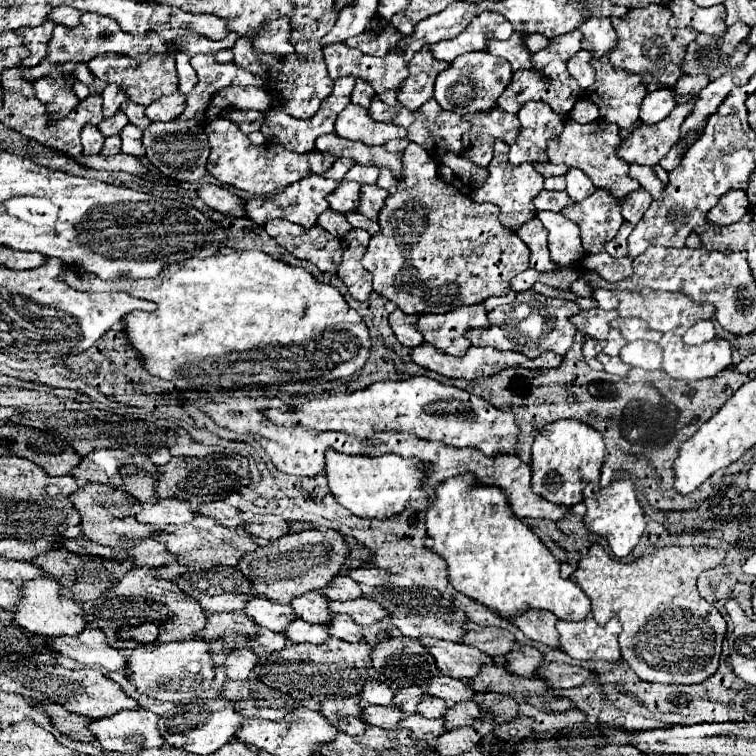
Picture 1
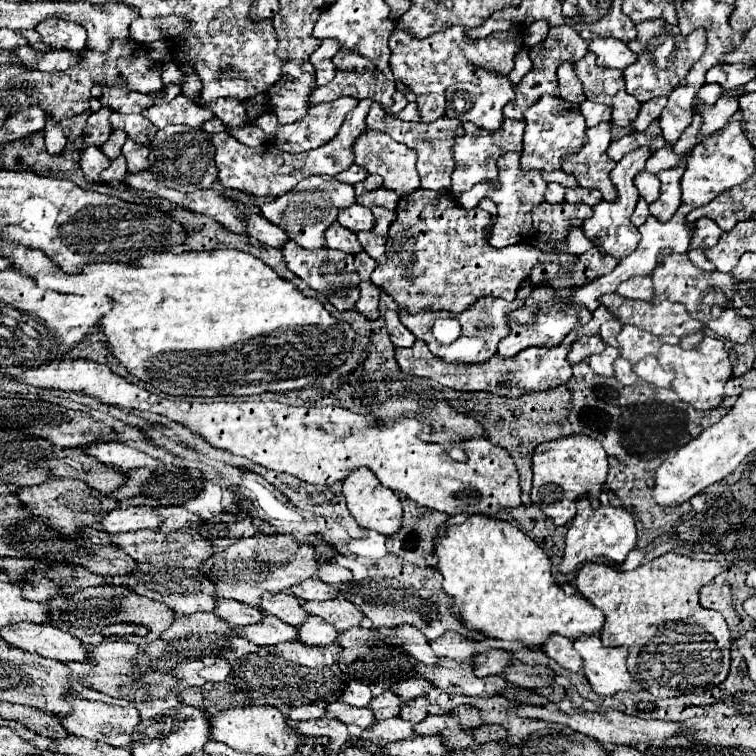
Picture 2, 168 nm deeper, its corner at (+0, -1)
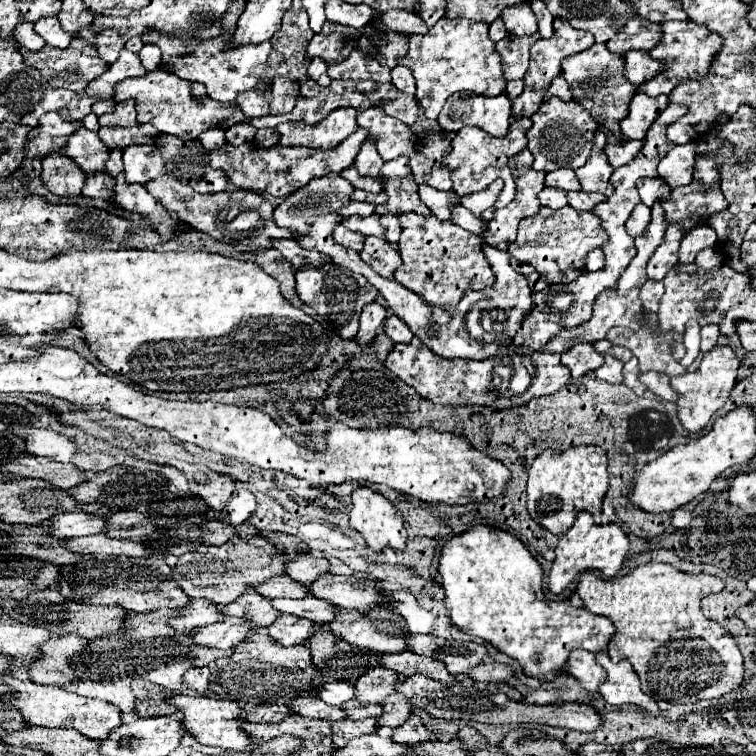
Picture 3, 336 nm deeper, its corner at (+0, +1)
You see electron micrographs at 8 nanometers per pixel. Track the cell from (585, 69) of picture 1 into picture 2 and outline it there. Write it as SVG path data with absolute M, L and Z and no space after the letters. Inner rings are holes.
M565 62L559 66L559 94L567 102L581 104L585 100L583 84L577 80L577 74L573 74L573 62Z

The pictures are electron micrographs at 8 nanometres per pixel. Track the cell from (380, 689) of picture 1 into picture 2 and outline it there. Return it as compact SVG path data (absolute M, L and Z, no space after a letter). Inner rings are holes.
M355 680L355 682L349 682L346 685L341 700L345 700L351 706L361 708L361 706L369 706L369 700L373 700L373 694L371 694L371 688L367 684L361 684Z

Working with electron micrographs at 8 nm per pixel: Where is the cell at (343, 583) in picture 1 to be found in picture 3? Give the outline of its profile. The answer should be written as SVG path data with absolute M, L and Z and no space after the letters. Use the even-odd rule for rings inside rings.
M285 574L267 578L267 582L263 582L261 586L255 586L253 590L265 598L305 598L309 594L305 584L293 582Z

